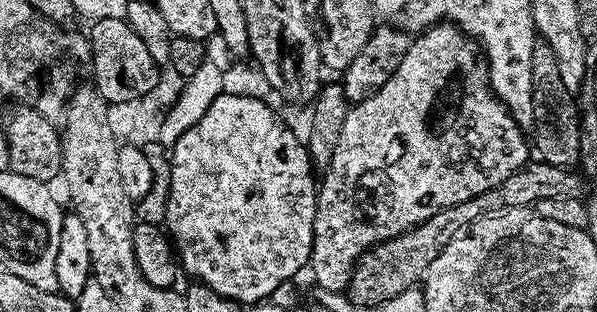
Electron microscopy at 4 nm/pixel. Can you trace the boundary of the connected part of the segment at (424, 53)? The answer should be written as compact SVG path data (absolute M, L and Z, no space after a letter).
M435 25L421 32L411 42L408 53L404 53L404 57L398 60L396 73L388 77L388 81L379 91L373 92L358 102L362 103L356 104L355 102L349 108L347 119L344 121L344 129L341 130L340 141L337 142L331 163L321 176L320 186L316 191L318 204L314 218L314 240L310 250L308 271L314 274L314 279L318 282L316 285L318 291L345 292L354 272L354 264L371 247L385 242L386 239L395 239L398 235L405 234L406 231L420 226L444 209L460 205L493 187L499 187L504 181L508 181L508 177L512 177L521 167L525 167L528 162L526 139L522 136L517 121L510 116L510 111L506 108L507 104L498 98L490 86L490 65L483 48L457 25Z

